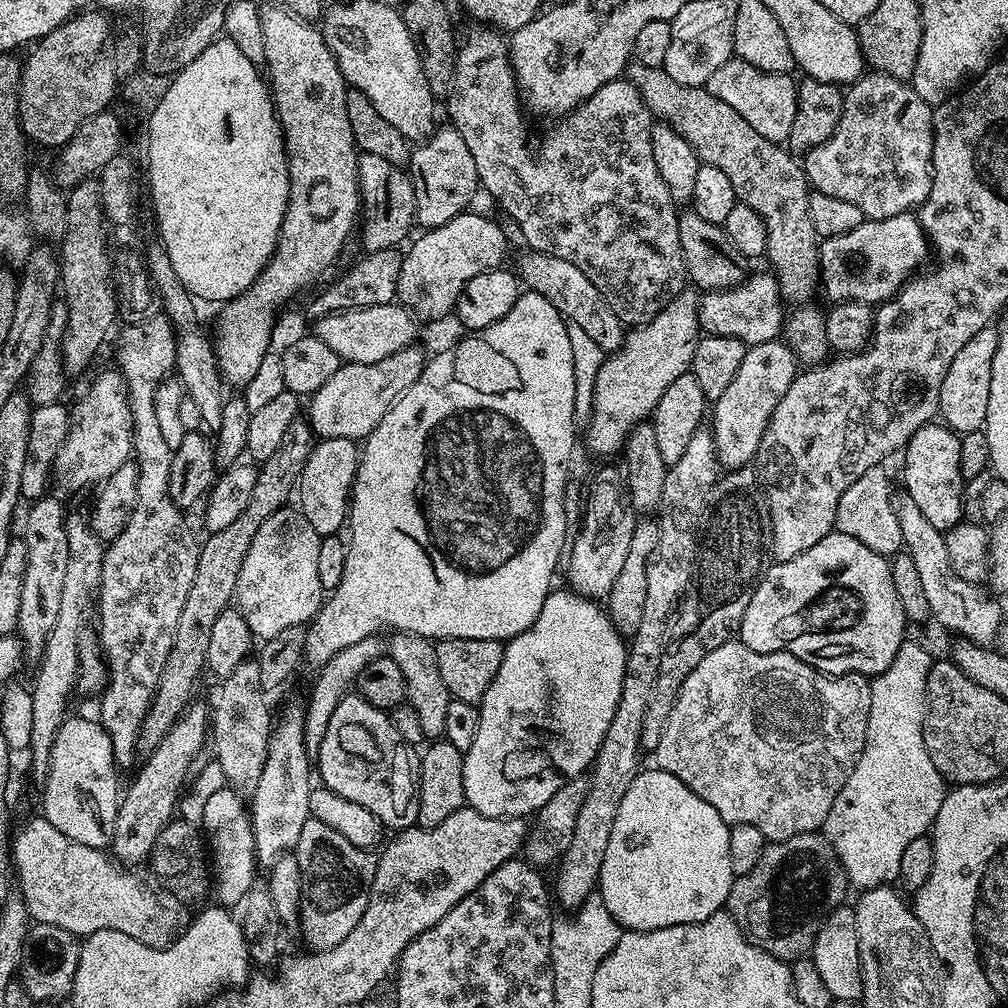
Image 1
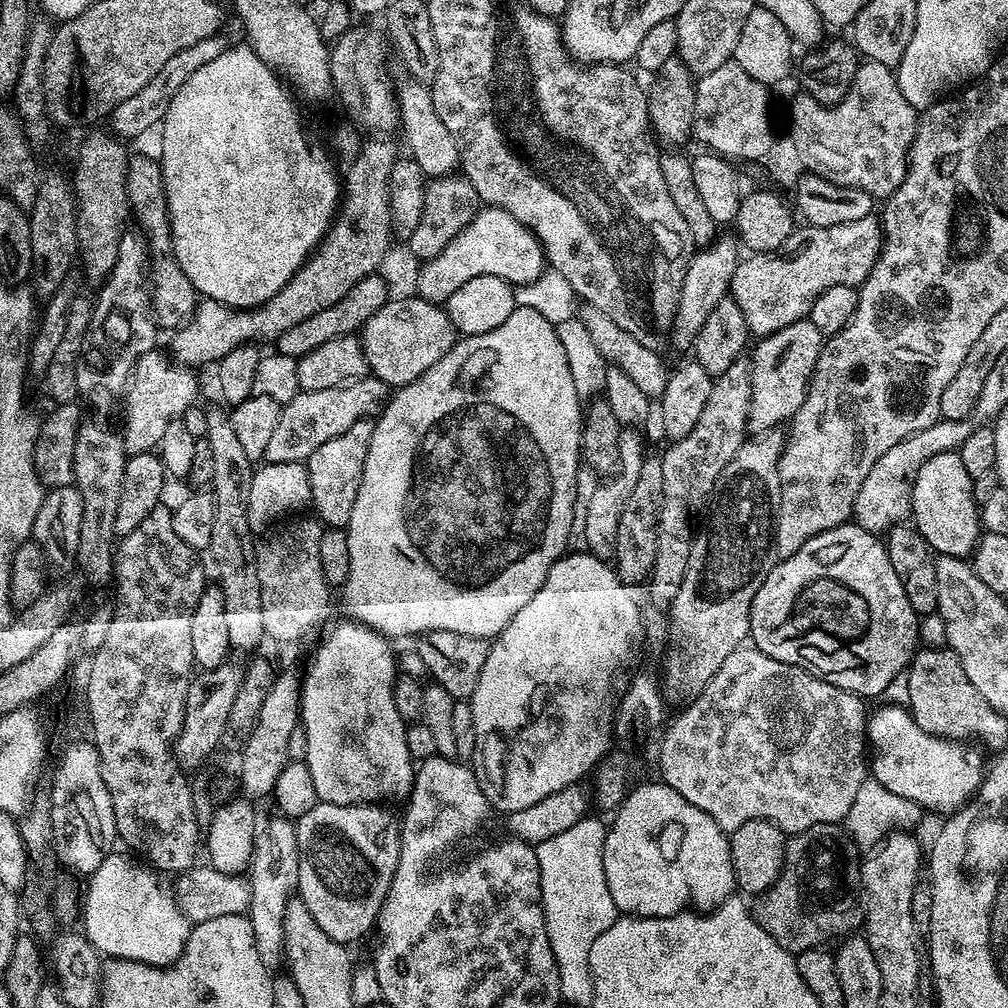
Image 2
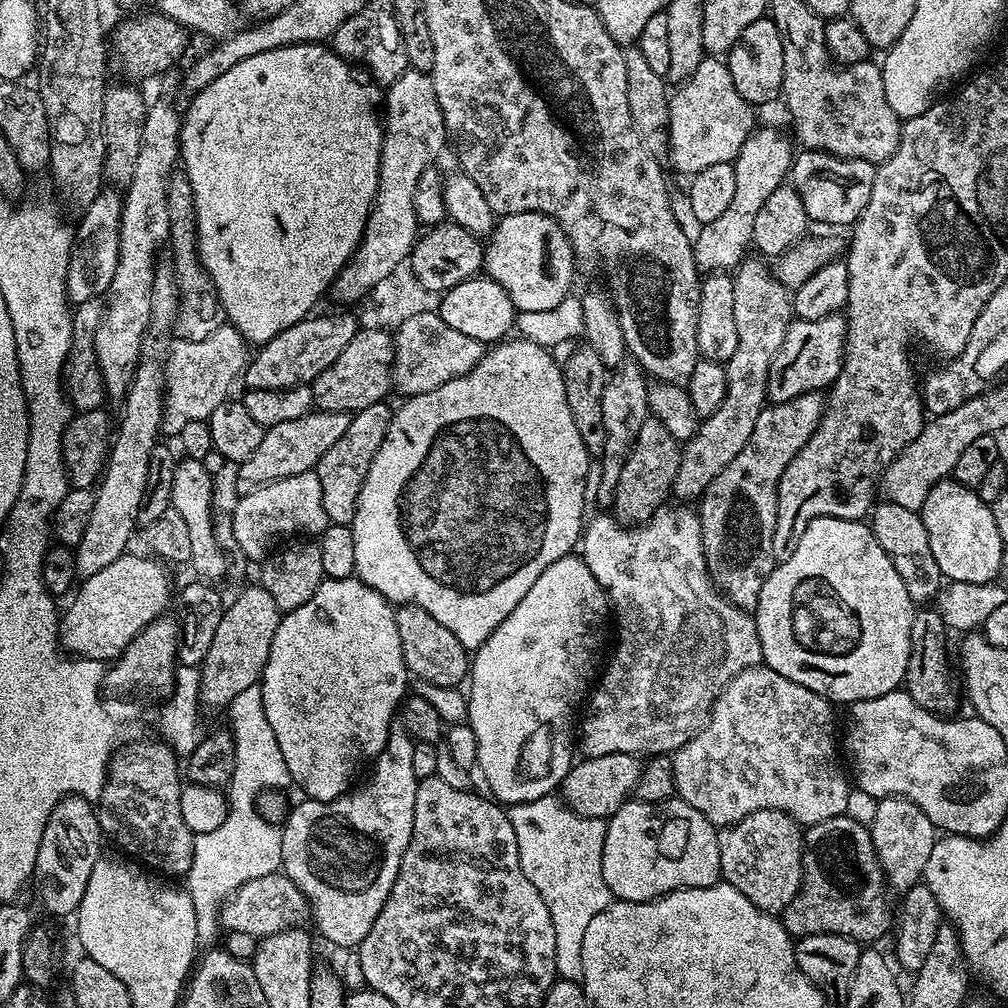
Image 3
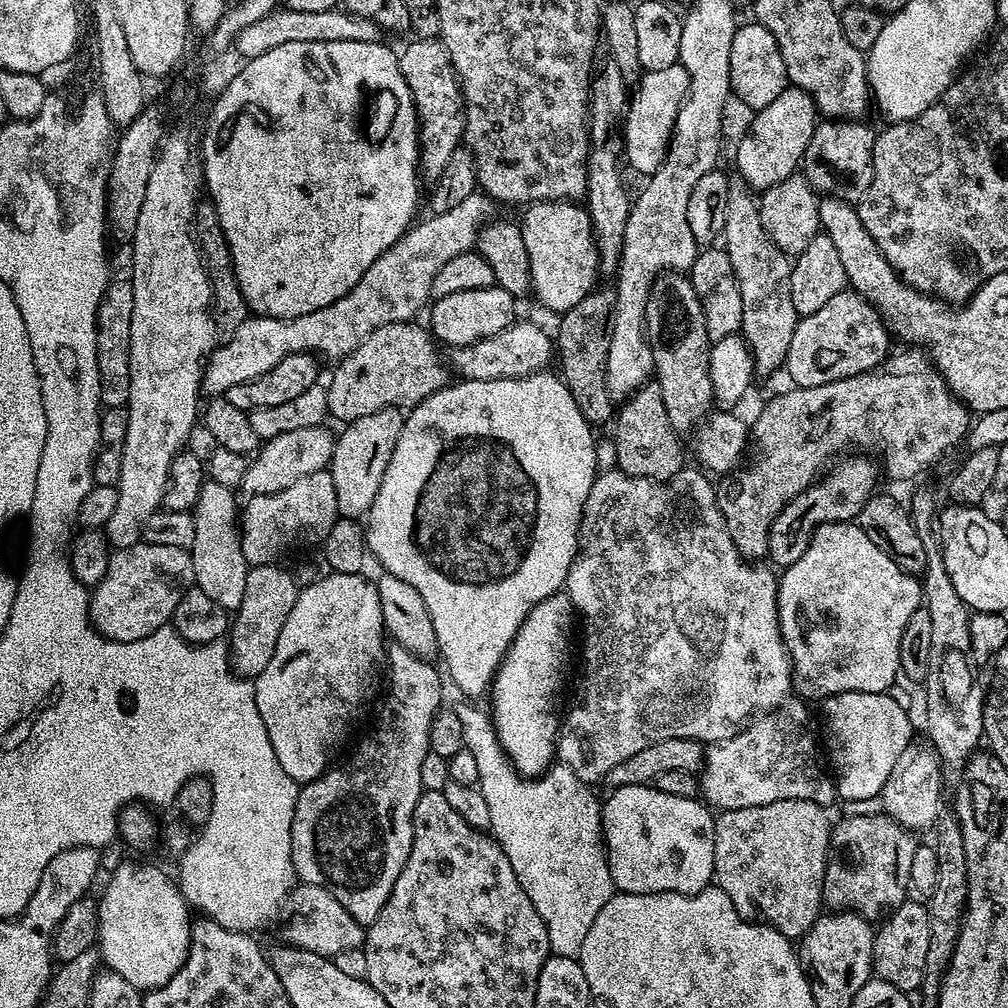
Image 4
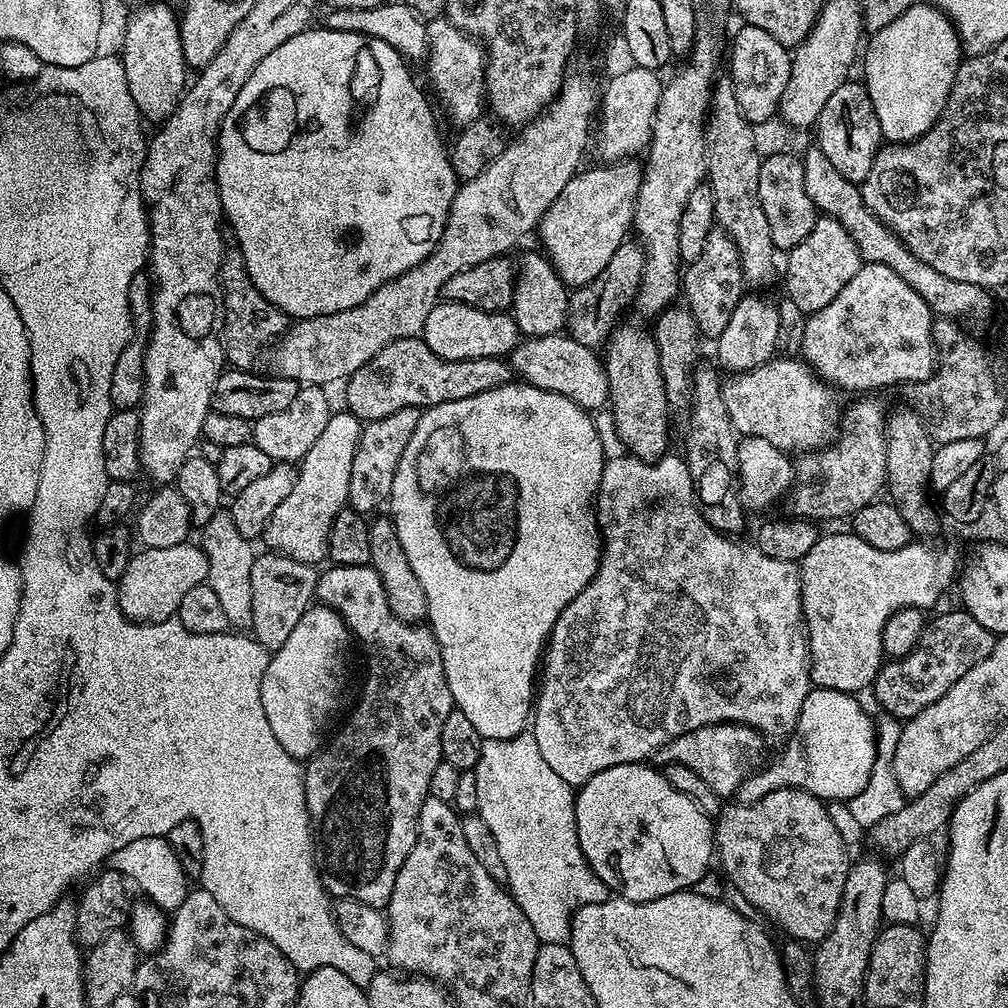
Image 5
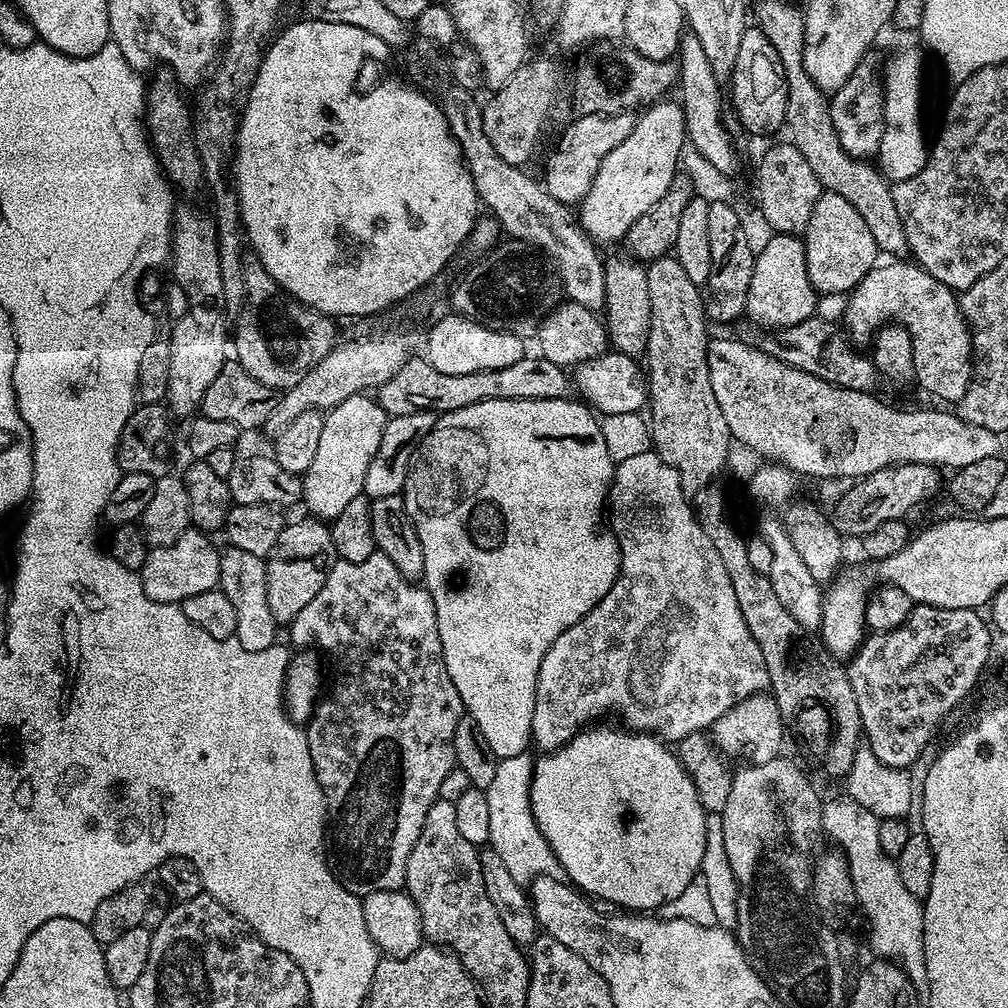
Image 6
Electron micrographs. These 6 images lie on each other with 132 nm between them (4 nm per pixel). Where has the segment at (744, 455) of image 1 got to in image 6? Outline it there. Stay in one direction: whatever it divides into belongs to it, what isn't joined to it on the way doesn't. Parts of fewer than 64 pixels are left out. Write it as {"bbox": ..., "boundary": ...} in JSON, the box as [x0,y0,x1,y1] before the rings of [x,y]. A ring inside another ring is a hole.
{"bbox":[843,258,974,402],"boundary":[[[896,258],[888,262],[892,264],[877,263],[847,297],[843,327],[853,345],[864,346],[876,335],[876,329],[892,321],[903,324],[914,346],[915,383],[940,400],[959,402],[972,381],[974,353],[970,325],[960,309],[957,293],[919,264],[908,262]]]}

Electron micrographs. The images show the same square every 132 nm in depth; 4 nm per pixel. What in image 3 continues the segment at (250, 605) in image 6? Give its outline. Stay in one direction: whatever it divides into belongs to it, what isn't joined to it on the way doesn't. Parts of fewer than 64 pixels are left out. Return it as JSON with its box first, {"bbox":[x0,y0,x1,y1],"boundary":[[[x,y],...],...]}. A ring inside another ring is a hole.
{"bbox":[171,459,229,582],"boundary":[[[181,459],[174,470],[174,490],[171,507],[182,514],[184,537],[190,546],[190,568],[204,582],[220,582],[228,568],[229,557],[216,540],[214,534],[214,507],[212,508],[212,482],[214,476],[207,472],[203,460]]]}

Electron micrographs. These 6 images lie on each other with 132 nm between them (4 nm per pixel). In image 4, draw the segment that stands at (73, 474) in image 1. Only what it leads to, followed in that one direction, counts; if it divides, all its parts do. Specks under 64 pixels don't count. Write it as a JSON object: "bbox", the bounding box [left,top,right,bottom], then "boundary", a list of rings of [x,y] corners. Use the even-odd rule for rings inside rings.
{"bbox":[203,190,494,398],"boundary":[[[477,190],[470,194],[470,198],[458,202],[458,206],[429,215],[429,220],[421,219],[413,223],[412,227],[402,234],[402,238],[398,238],[398,242],[394,242],[394,246],[390,246],[390,250],[383,252],[374,262],[374,266],[370,266],[370,270],[366,270],[366,274],[358,278],[358,282],[349,292],[342,294],[338,302],[330,302],[330,306],[322,306],[322,310],[314,310],[314,314],[302,314],[298,318],[289,320],[279,320],[269,316],[245,317],[244,321],[235,328],[231,339],[217,345],[209,356],[208,363],[204,366],[203,391],[212,398],[223,397],[224,392],[230,390],[230,386],[238,386],[258,378],[267,370],[272,370],[278,362],[282,362],[282,358],[286,358],[292,352],[311,352],[321,357],[324,355],[326,359],[332,360],[331,362],[339,362],[349,356],[370,334],[374,334],[378,326],[390,326],[394,322],[403,320],[415,321],[419,317],[416,315],[419,314],[420,307],[424,303],[425,305],[429,303],[434,274],[438,274],[438,270],[446,266],[446,262],[458,258],[458,254],[475,249],[476,235],[485,224],[489,223],[493,215],[492,207],[494,207],[493,201],[485,196],[483,191]]]}

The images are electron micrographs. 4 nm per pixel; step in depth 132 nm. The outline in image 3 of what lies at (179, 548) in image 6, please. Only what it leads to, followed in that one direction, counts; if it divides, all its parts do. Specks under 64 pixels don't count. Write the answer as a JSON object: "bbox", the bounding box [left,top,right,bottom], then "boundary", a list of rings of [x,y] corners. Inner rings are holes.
{"bbox":[60,554,174,662],"boundary":[[[151,554],[132,555],[119,556],[98,574],[83,577],[71,597],[72,605],[63,609],[60,618],[60,647],[65,652],[87,660],[111,662],[150,622],[169,611],[168,603],[174,600],[169,565]]]}

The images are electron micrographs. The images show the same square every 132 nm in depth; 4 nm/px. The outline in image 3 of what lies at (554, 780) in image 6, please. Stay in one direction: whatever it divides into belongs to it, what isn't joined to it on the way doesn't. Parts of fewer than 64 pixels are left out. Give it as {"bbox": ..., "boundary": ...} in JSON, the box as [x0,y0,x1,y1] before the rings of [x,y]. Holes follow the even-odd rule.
{"bbox":[602,798,721,904],"boundary":[[[632,798],[606,823],[602,878],[615,899],[645,904],[679,888],[705,888],[721,879],[717,829],[685,800],[651,804]]]}

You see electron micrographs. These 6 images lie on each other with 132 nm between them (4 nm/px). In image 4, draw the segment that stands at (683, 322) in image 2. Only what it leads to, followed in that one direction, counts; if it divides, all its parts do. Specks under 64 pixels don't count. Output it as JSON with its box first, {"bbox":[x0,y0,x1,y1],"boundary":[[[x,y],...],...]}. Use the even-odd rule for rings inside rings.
{"bbox":[736,86,818,190],"boundary":[[[791,86],[782,90],[770,106],[755,113],[748,133],[736,148],[736,168],[739,179],[747,182],[753,190],[763,190],[782,182],[782,178],[793,175],[801,167],[806,146],[818,123],[816,103],[801,88]]]}

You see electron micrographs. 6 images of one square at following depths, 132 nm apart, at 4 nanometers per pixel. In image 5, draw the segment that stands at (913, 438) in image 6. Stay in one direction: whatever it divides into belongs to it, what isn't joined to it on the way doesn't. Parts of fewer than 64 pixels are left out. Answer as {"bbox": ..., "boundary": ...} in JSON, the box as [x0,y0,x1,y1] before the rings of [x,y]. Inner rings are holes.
{"bbox":[721,357,842,454],"boundary":[[[773,357],[754,370],[729,375],[721,388],[731,424],[743,437],[765,438],[789,454],[817,451],[837,437],[842,420],[839,393],[801,359]]]}

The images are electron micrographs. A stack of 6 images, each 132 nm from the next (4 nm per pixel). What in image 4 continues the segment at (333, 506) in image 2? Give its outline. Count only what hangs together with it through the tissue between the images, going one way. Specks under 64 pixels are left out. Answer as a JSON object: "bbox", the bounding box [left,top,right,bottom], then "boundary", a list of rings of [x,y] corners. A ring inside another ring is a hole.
{"bbox":[326,408,405,520],"boundary":[[[398,408],[374,410],[374,414],[366,414],[357,420],[347,421],[344,428],[336,436],[336,445],[332,461],[326,471],[334,482],[334,498],[337,499],[340,516],[351,520],[367,517],[370,506],[374,504],[374,494],[378,494],[378,486],[382,486],[382,474],[386,474],[386,466],[390,466],[390,454],[394,454],[394,446],[398,446],[398,434],[404,425],[405,413]]]}

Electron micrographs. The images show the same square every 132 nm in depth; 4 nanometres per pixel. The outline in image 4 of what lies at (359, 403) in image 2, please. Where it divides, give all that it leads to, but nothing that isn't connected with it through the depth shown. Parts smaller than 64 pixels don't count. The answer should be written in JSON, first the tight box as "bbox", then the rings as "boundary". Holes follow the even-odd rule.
{"bbox":[239,426,336,497],"boundary":[[[306,426],[303,430],[290,430],[287,434],[278,434],[278,438],[270,438],[261,443],[258,451],[247,461],[245,476],[239,484],[239,491],[245,497],[261,496],[262,494],[278,494],[278,490],[286,490],[290,482],[298,482],[298,478],[306,478],[306,474],[314,474],[327,469],[336,445],[334,432],[328,426]]]}

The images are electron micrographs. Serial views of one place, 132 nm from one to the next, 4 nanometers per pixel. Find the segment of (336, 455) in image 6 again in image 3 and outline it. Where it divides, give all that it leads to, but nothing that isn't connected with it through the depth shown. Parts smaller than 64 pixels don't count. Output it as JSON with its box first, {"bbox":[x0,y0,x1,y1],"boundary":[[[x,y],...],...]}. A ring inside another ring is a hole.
{"bbox":[230,471,328,561],"boundary":[[[315,471],[294,474],[290,478],[282,478],[281,480],[269,480],[267,484],[255,488],[253,492],[243,493],[239,499],[236,509],[231,509],[230,512],[232,529],[239,555],[244,555],[248,560],[263,561],[281,542],[299,537],[296,536],[299,532],[304,535],[301,536],[304,538],[318,538],[328,529],[326,510],[322,510],[322,485],[318,483]]]}

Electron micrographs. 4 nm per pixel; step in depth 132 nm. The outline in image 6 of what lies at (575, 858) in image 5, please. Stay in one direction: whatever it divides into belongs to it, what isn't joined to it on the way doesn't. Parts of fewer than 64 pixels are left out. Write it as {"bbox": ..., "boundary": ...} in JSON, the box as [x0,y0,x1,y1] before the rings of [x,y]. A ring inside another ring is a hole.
{"bbox":[486,752,560,886],"boundary":[[[528,752],[514,758],[499,761],[494,770],[494,782],[486,790],[486,803],[490,809],[490,838],[488,844],[502,857],[514,882],[528,886],[539,876],[556,876],[560,863],[554,850],[546,842],[542,830],[538,830],[532,813],[529,786],[532,785],[533,757]]]}

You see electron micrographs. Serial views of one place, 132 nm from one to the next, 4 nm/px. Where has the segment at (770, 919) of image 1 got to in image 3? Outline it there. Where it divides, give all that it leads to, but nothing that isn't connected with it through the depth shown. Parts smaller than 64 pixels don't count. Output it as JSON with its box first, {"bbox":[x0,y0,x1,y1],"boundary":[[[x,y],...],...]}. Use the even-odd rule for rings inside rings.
{"bbox":[782,815,894,946],"boundary":[[[848,815],[835,816],[826,822],[811,825],[806,832],[806,840],[810,845],[805,847],[802,862],[802,882],[800,893],[786,906],[782,913],[784,928],[789,936],[799,938],[814,934],[842,934],[851,940],[859,940],[861,945],[868,946],[880,942],[884,935],[889,935],[894,924],[894,908],[888,905],[890,889],[884,879],[884,871],[878,862],[878,854],[874,850],[872,833],[869,825],[854,822]]]}

